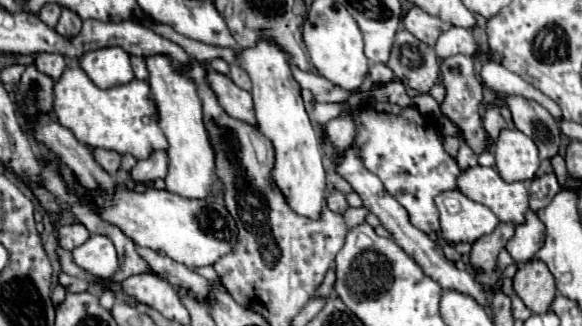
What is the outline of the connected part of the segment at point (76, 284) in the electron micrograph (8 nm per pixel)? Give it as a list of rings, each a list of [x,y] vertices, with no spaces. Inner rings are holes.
[[[60,273],[60,285],[66,287],[66,291],[70,293],[82,293],[82,291],[88,291],[88,281],[86,279],[78,279],[78,277],[70,277],[68,273]]]

